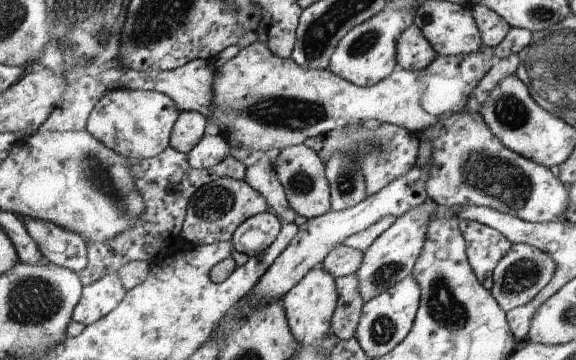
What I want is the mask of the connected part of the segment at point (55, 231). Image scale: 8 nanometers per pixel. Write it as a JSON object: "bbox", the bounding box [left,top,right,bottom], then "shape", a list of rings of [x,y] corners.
{"bbox":[25,219,88,275],"shape":[[[25,219],[25,225],[47,262],[70,269],[79,275],[88,267],[87,243],[80,235],[68,233],[66,229],[60,229],[49,221]]]}

